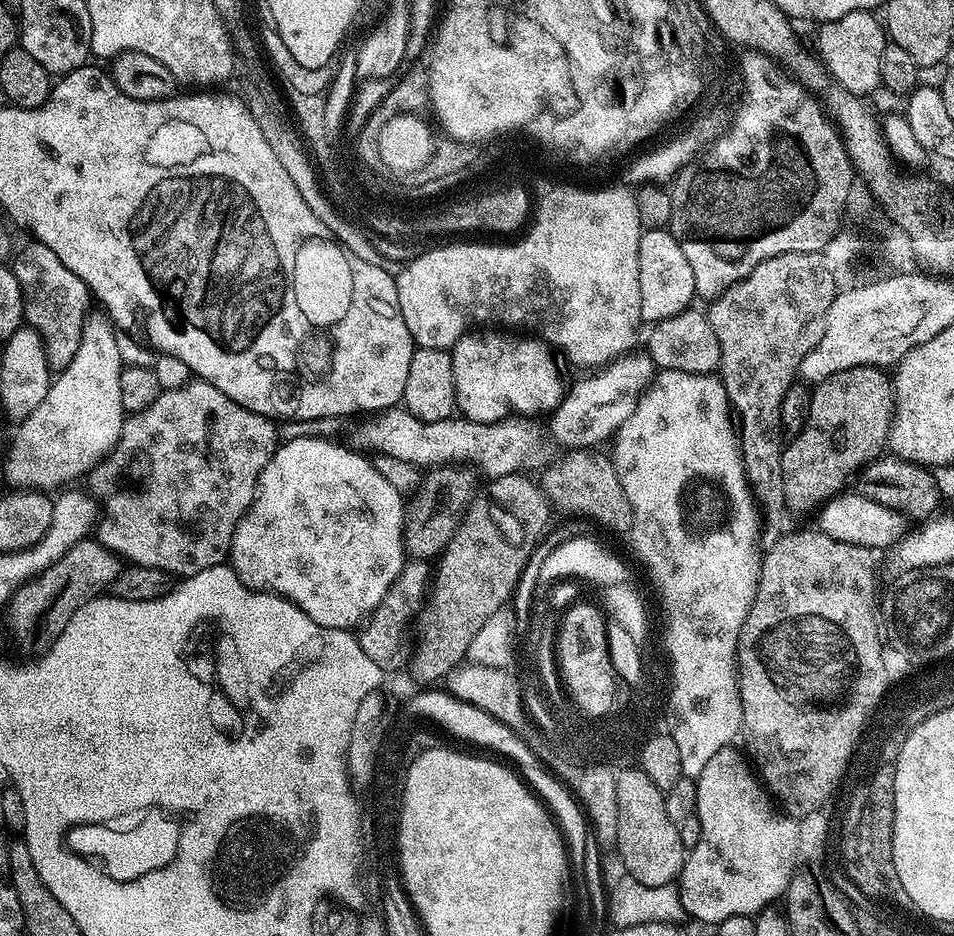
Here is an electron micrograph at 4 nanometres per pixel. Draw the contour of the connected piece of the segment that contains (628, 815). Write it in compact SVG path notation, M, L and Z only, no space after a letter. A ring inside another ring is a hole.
M624 768L627 776L618 778L617 789L621 793L617 802L617 820L614 823L616 829L615 851L619 853L620 859L625 863L627 875L632 876L642 886L666 886L673 883L679 877L680 871L684 869L684 858L686 849L682 846L682 838L677 821L672 821L672 816L668 813L668 808L664 805L665 793L640 769L630 770Z

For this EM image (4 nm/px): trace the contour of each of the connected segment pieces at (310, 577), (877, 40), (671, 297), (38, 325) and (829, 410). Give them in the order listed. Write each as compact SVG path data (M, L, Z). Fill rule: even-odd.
M296 436L293 440L286 441L285 444L283 441L273 452L268 465L262 470L256 487L256 497L246 510L246 514L238 522L232 539L230 566L246 587L251 588L253 592L272 592L284 600L289 600L291 604L301 608L310 619L318 622L318 626L323 628L355 629L361 621L371 616L374 609L386 598L390 586L399 578L406 563L404 550L406 507L404 508L403 500L405 497L400 490L395 489L386 482L385 478L382 478L382 475L378 474L367 455L361 454L355 447L352 448L343 448L342 445L335 444L332 440L323 440L320 436Z
M871 11L850 13L836 21L821 23L818 30L816 48L820 51L820 60L828 67L829 74L837 80L836 84L841 89L864 98L881 87L879 71L886 29L879 15Z
M649 228L640 233L638 290L640 318L648 326L666 318L674 318L674 314L682 314L697 299L690 261L687 260L686 254L682 254L682 246L672 237L668 228Z
M28 243L21 248L19 245L10 260L24 299L24 324L42 338L49 369L61 370L71 362L82 342L83 322L90 312L90 293L86 282L82 282L74 270L62 266L62 258L58 258L50 246Z
M858 366L830 374L811 389L808 402L808 421L797 436L784 445L782 454L782 486L786 502L793 513L819 509L826 500L845 491L848 479L859 473L864 465L877 459L888 444L888 431L892 428L892 414L896 410L894 380L885 369Z

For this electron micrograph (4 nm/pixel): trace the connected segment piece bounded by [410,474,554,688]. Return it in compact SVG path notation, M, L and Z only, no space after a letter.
M513 474L510 476L498 476L487 481L488 485L485 486L484 489L481 487L479 491L475 493L471 497L472 501L469 499L467 501L468 509L463 509L462 515L460 517L460 525L456 527L455 534L450 538L448 545L444 547L443 552L440 553L438 557L438 563L440 565L435 565L434 568L434 579L430 584L430 595L427 597L426 606L429 610L428 613L425 611L423 613L424 616L424 649L418 651L414 660L410 666L410 678L411 680L418 684L417 687L426 688L435 684L432 684L443 678L444 675L451 673L453 668L456 665L460 664L461 661L465 659L468 655L468 647L470 646L470 642L473 641L474 636L478 633L478 630L482 628L482 622L485 616L488 616L490 611L493 608L496 608L500 601L504 600L504 597L511 596L512 593L515 593L516 588L520 584L520 578L526 569L529 567L529 560L532 556L532 552L535 550L537 544L541 541L541 537L544 536L546 532L548 532L550 528L550 523L548 523L548 519L554 515L554 509L552 507L551 500L548 499L548 495L544 492L543 487L539 483L536 484L531 480L530 477L524 476L525 474Z

